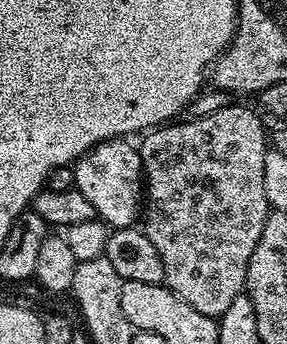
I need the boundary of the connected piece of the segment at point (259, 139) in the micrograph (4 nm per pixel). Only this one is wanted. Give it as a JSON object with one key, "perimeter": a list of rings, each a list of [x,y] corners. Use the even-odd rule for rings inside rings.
{"perimeter":[[[236,103],[211,111],[211,115],[185,120],[150,129],[139,141],[143,193],[147,198],[143,205],[143,228],[155,251],[159,251],[159,259],[163,259],[167,288],[179,295],[187,307],[195,307],[195,311],[216,319],[240,293],[246,292],[247,267],[271,212],[263,187],[267,126],[259,119],[256,108]]]}

